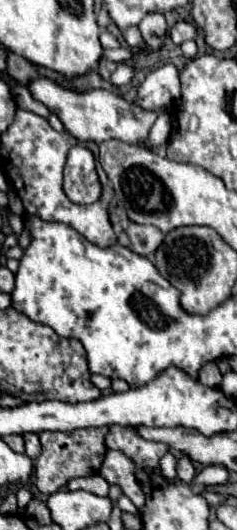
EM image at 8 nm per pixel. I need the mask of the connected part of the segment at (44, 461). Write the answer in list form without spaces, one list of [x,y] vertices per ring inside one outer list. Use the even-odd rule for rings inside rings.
[[[87,427],[75,429],[73,433],[59,433],[59,431],[43,431],[39,433],[43,453],[35,461],[35,475],[37,475],[37,489],[41,493],[55,493],[65,487],[75,477],[95,475],[105,459],[105,435],[109,427]]]

